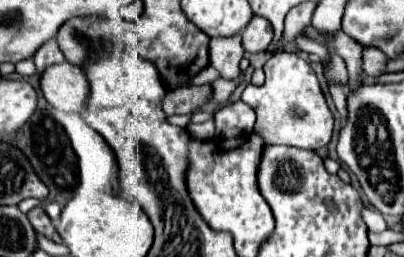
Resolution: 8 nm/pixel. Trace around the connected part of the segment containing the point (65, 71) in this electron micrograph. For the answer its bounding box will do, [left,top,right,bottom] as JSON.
[41,62,89,112]

